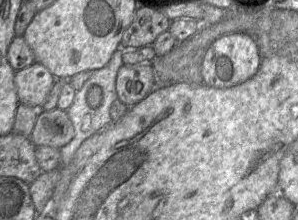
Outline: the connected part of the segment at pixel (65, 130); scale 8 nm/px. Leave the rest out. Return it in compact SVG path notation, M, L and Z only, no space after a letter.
M56 107L48 111L39 110L30 140L36 147L61 148L68 144L74 135L75 129L67 111Z

